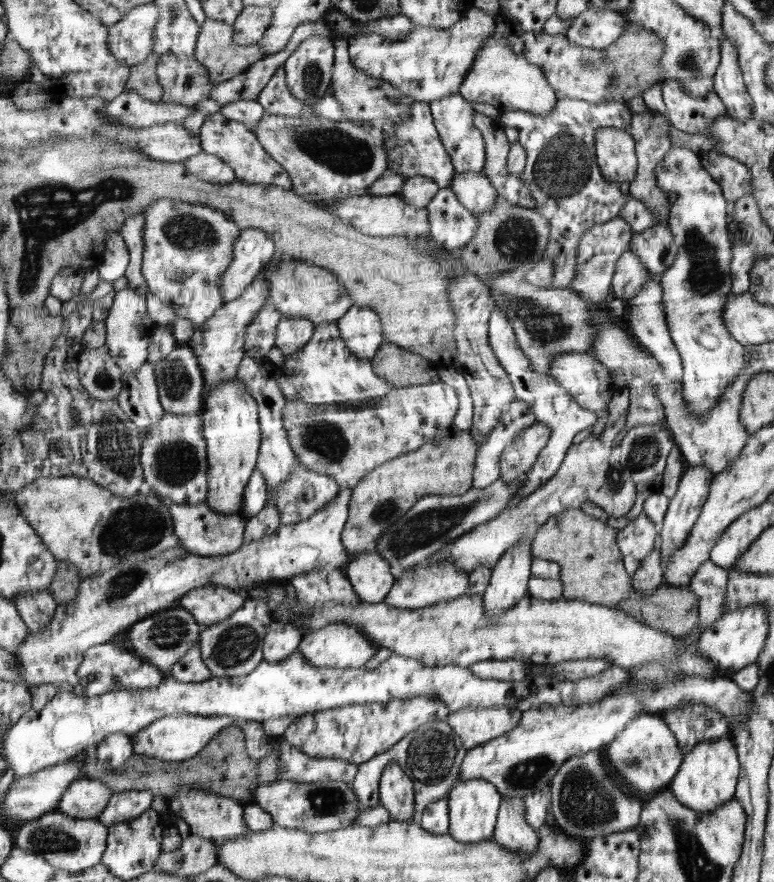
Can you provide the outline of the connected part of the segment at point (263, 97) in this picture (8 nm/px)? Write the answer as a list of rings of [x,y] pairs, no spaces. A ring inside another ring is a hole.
[[[282,69],[270,77],[270,80],[263,86],[256,99],[263,105],[266,114],[280,114],[292,117],[306,115],[304,103],[289,92]]]

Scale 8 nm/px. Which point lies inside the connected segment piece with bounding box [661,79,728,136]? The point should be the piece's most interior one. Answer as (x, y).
(694, 115)

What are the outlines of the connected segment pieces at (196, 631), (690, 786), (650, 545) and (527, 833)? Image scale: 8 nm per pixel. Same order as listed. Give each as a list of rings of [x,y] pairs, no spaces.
[[[168,608],[156,611],[147,618],[140,620],[126,633],[127,639],[132,645],[132,653],[159,668],[160,672],[168,675],[171,668],[187,655],[192,648],[196,647],[202,629],[203,627],[199,624],[199,621],[187,609]]]
[[[731,732],[720,738],[697,744],[685,756],[679,774],[672,780],[672,784],[669,784],[669,788],[675,793],[680,804],[704,814],[714,812],[719,806],[734,798],[741,776],[741,763]]]
[[[637,515],[626,527],[618,529],[617,541],[626,569],[634,578],[637,568],[658,543],[658,528],[645,515]]]
[[[503,797],[493,840],[500,848],[530,860],[540,844],[540,838],[525,815],[525,800],[522,797]]]

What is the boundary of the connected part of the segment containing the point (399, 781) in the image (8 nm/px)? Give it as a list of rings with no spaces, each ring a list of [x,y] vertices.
[[[392,763],[379,782],[379,800],[388,810],[391,820],[401,823],[412,821],[414,812],[414,786],[412,777],[398,763]]]

